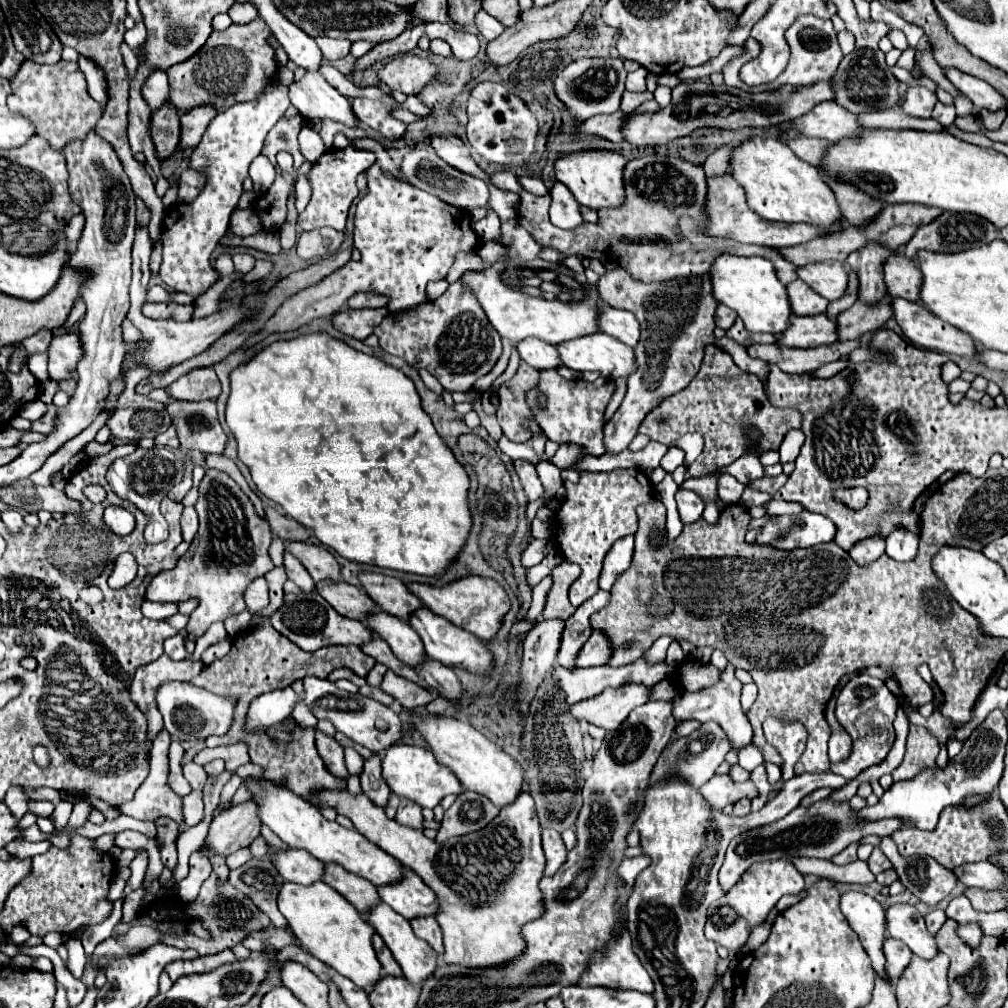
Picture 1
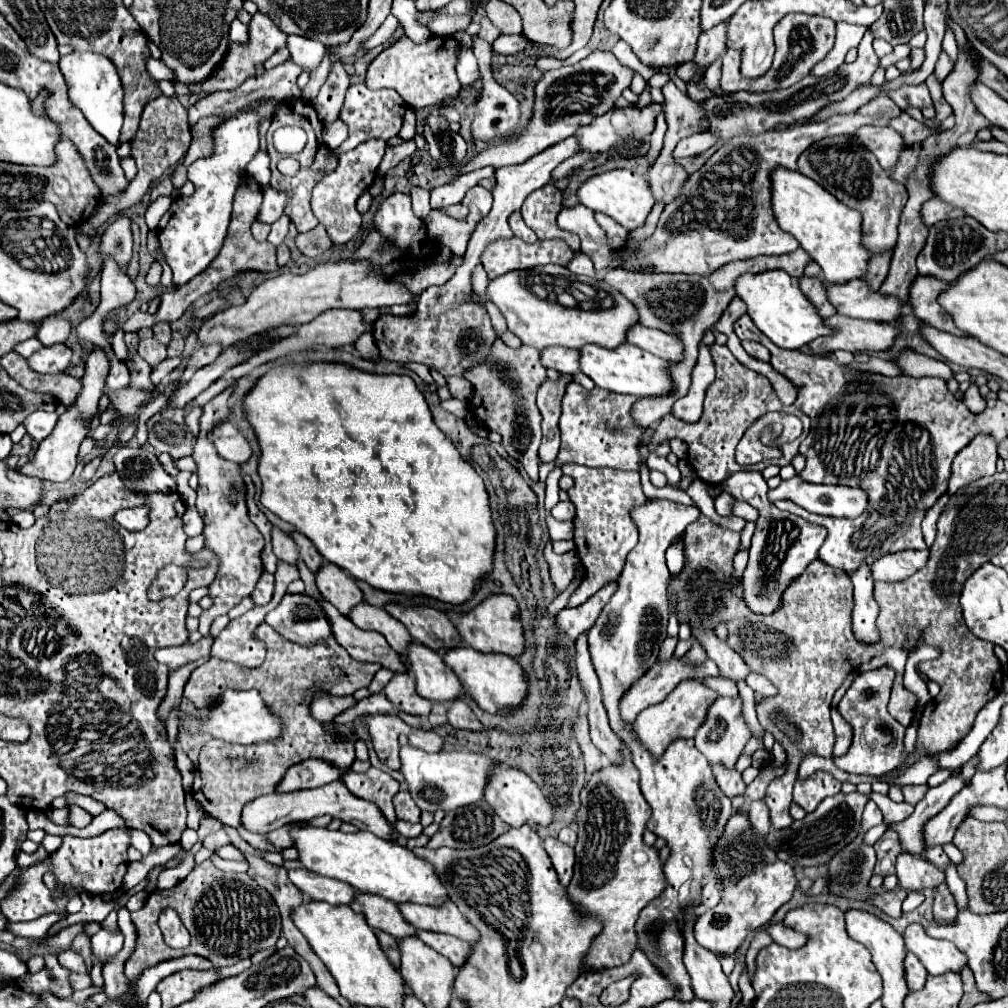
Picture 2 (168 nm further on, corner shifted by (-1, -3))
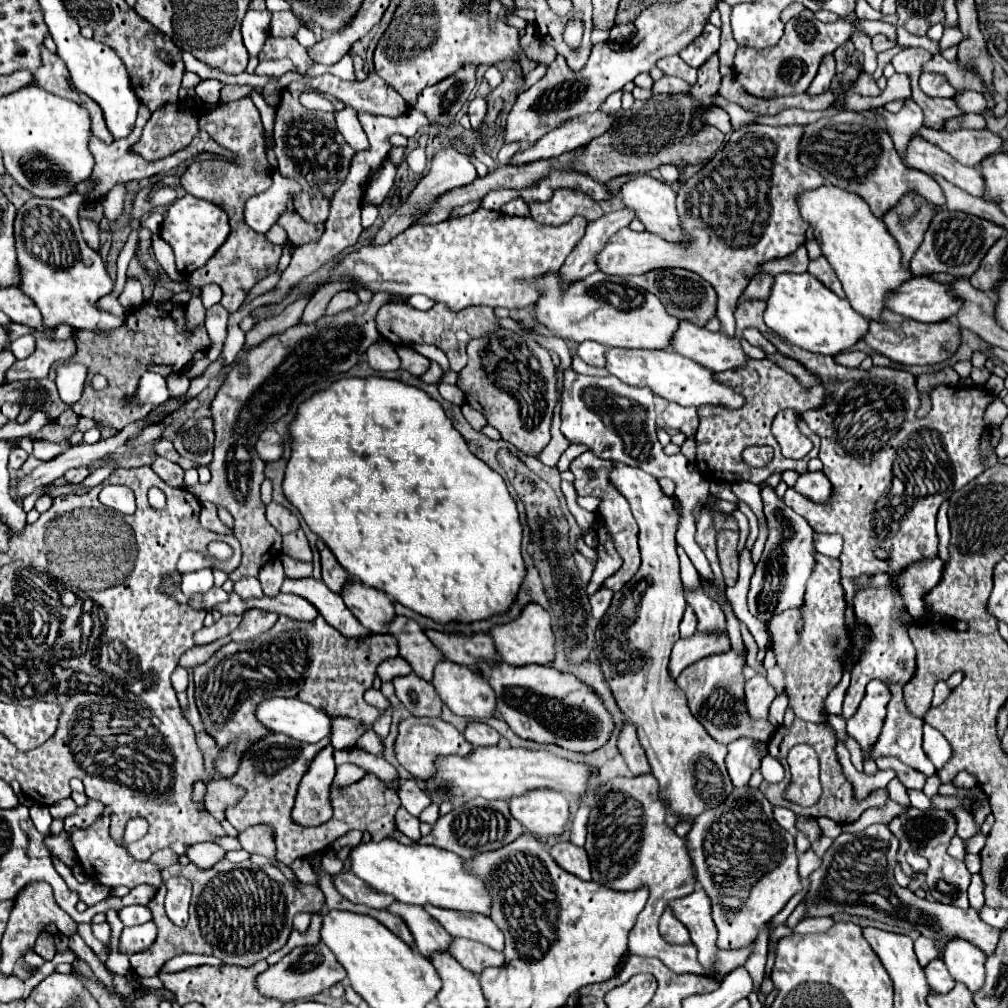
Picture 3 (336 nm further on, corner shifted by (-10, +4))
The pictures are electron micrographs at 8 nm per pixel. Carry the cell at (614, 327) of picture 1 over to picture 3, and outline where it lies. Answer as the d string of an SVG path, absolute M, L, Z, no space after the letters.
M680 322L680 328L672 340L672 348L678 354L710 368L712 372L744 368L748 362L738 336L732 338L722 330L708 332L706 328L688 322Z

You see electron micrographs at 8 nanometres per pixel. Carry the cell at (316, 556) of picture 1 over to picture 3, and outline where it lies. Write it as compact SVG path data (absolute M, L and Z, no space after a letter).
M350 582L342 598L364 628L372 634L390 634L388 624L394 620L396 612L392 600L384 592L362 586L360 582Z

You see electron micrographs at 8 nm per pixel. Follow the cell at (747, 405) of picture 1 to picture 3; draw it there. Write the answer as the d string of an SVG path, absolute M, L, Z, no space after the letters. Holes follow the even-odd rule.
M748 360L746 368L738 368L738 370L728 370L722 374L716 374L720 382L726 382L730 386L734 386L736 390L742 392L742 396L746 398L746 406L740 410L726 410L720 406L702 406L700 408L700 428L696 432L696 444L698 444L698 454L696 454L696 468L700 474L704 474L706 480L720 480L720 482L752 482L752 484L760 484L764 482L768 476L772 476L774 472L782 474L786 470L794 470L798 474L804 474L808 470L808 460L818 456L818 448L820 448L820 438L806 426L802 424L802 432L812 440L814 448L810 450L810 454L806 454L800 460L790 460L784 458L780 454L780 446L776 442L776 438L772 436L772 420L780 410L786 408L794 408L794 410L812 410L812 408L822 408L826 402L826 388L822 384L816 384L812 388L804 388L792 374L788 374L786 370L782 370L778 364L774 364L772 360ZM734 376L740 378L740 384L734 382ZM748 446L772 446L774 448L774 456L770 460L768 466L764 468L750 468L744 460L742 460L742 452Z

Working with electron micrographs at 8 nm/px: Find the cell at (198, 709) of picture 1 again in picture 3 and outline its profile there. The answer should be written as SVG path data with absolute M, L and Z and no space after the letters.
M296 698L264 700L256 708L256 718L272 732L286 734L300 742L320 742L332 736L332 718Z

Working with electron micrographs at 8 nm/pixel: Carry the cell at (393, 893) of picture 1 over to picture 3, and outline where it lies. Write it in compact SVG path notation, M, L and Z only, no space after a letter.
M424 906L424 910L432 918L436 918L452 936L482 942L496 952L504 950L504 934L488 916L444 910L444 908L432 908L432 906Z

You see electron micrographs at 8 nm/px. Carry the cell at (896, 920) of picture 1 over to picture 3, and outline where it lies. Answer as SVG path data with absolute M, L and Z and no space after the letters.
M952 940L944 950L944 964L958 982L966 984L970 992L978 992L984 986L984 962L986 954L966 940Z

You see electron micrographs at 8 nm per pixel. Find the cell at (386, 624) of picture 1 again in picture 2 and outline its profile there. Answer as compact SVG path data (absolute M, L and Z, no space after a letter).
M411 641L407 645L407 661L409 671L417 679L417 691L421 697L447 703L463 695L461 681L443 663L443 657L437 651L431 651L421 643Z

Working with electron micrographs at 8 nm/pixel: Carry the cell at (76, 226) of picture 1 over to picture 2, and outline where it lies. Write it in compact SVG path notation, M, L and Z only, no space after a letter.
M159 95L159 99L153 99L151 103L147 103L143 115L141 115L141 125L139 131L133 139L133 157L137 161L137 175L135 179L129 183L129 187L125 189L125 193L121 197L109 197L105 201L99 203L99 207L91 213L91 219L87 219L87 223L93 229L99 229L103 223L111 221L115 217L117 211L129 209L131 205L139 203L143 199L143 195L149 191L149 185L159 179L169 167L173 167L175 163L179 163L189 147L191 141L191 133L189 133L189 123L187 123L187 109L179 103L179 97L167 97L167 95Z

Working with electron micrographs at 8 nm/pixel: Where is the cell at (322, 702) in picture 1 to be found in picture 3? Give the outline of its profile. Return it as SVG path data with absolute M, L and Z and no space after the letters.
M404 718L400 722L400 732L396 738L396 758L398 762L418 780L430 780L436 774L436 760L440 756L468 756L472 744L448 722L442 718Z

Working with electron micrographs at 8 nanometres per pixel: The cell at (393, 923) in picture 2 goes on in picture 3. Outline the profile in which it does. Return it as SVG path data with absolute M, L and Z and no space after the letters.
M394 902L388 910L406 920L422 956L432 958L436 952L448 952L454 938L440 924L436 924L436 920L432 920L432 916L428 916L422 906Z

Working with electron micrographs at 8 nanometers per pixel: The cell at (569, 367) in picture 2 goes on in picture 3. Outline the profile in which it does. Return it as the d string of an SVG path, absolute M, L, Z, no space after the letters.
M582 342L578 346L578 354L584 362L592 364L592 366L606 366L606 350L602 344L596 344L596 342Z

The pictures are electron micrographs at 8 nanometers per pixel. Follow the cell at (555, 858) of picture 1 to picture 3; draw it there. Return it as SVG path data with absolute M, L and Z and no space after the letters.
M558 842L550 850L550 856L566 872L570 872L582 880L590 880L590 860L588 860L584 848L578 848L572 842Z

